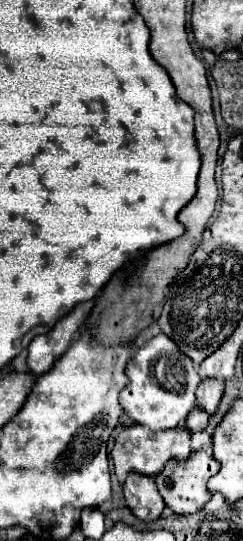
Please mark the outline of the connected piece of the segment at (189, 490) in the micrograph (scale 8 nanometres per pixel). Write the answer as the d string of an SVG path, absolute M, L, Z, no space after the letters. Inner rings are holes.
M198 450L198 452L192 452L188 460L176 460L172 458L164 470L154 476L156 480L156 486L166 502L166 506L174 512L174 514L194 514L198 512L210 498L210 490L208 490L208 480L220 470L220 462L212 456L208 456L204 450Z

